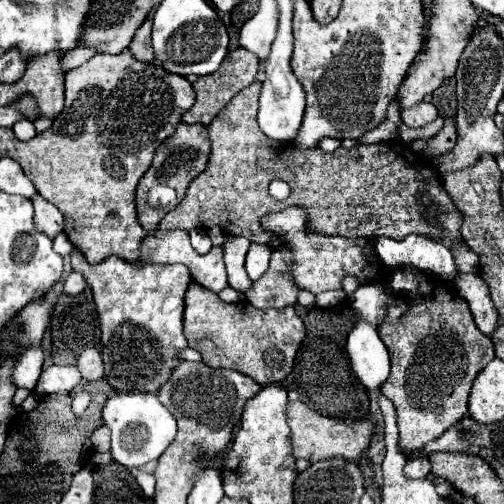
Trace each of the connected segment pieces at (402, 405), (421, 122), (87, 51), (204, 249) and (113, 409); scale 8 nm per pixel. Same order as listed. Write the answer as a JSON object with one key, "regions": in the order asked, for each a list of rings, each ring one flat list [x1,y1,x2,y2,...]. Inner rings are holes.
{"regions":[[[426,273,418,275,420,305,414,305,418,291,414,295,398,295,380,325,380,337,392,361,390,377,380,391,394,403,400,431,398,447,404,455,420,451,466,415,472,381,482,367,494,359,490,337,478,331,466,301,456,289,450,289,442,279,432,279]],[[424,101,424,103,420,103,420,105,412,107,412,109,408,109,408,111,402,111,400,117,402,117,402,121,404,121,408,127,418,129,418,127,424,127,424,125,432,123,432,121,438,117,438,109,436,109,434,103]],[[78,47,78,49,68,51,68,53,62,57,62,61,60,61,60,69,62,69,62,73,68,73,70,69,80,67,80,65,86,63,88,59,92,59,96,53,98,53,98,51,96,51,94,47]],[[190,231,190,239,192,239,192,247,198,251,198,253,208,253,212,249,212,241,206,233,202,231]],[[122,393,110,397,102,407,102,423,112,433,112,457,124,467,140,467,158,459,176,437,176,419,164,409,156,393],[138,397,142,397,142,413]]]}

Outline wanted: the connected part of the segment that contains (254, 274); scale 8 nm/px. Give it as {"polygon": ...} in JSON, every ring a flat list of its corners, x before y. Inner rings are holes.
{"polygon":[[256,243,250,245,248,255,246,255,246,271,252,281,260,279,264,275,264,271,268,269,270,253,272,253,272,249,268,245,256,245]]}

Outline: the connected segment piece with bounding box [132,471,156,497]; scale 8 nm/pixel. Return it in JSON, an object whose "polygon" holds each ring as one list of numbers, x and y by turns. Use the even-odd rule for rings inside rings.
{"polygon":[[132,471,132,473,136,473,136,479,138,479,144,495,146,497,154,497,156,483,154,475,152,473,144,473,144,471]]}

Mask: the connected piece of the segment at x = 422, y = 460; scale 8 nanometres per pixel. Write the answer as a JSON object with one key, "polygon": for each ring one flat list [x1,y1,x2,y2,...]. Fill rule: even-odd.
{"polygon":[[420,455,420,457,410,457,406,461,404,475,418,479,418,477,426,477,426,473,430,473,430,461,428,461,428,457]]}

